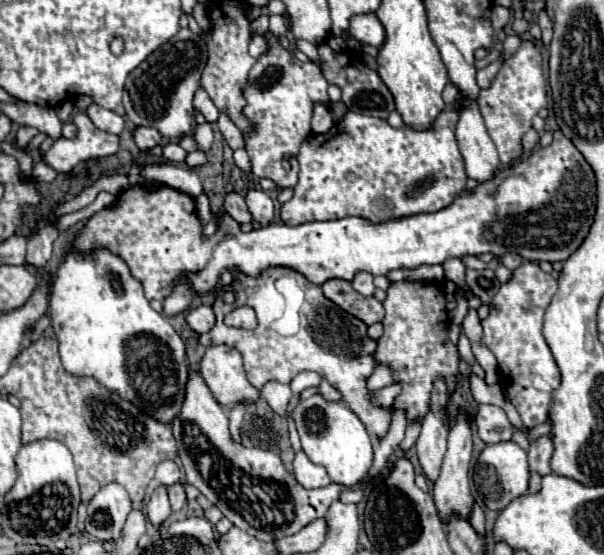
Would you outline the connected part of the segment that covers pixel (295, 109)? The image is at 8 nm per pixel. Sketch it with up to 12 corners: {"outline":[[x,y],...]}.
{"outline":[[275,37],[257,59],[243,113],[253,175],[297,183],[283,169],[329,103],[317,63],[295,61]]}

